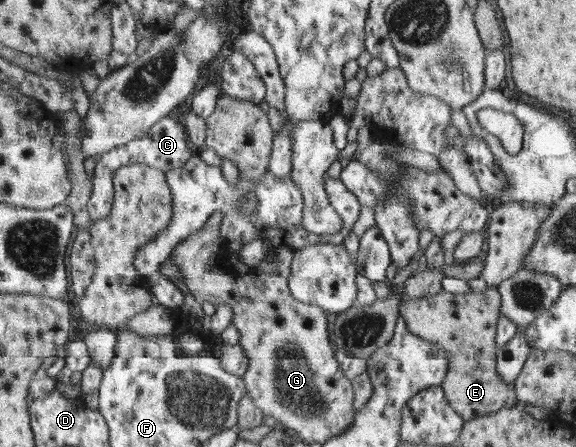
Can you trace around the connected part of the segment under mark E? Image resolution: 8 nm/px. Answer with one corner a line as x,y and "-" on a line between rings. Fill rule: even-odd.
486,288
484,292
470,292
467,294
450,294
445,291
435,296
425,298
405,297
400,305
400,315
407,321
407,326
415,335
435,343
448,351
450,366
442,384
445,396
450,404
465,421
473,420
483,415
499,411
501,408
511,408
517,404
517,396
512,384
505,384
496,370
496,346
493,346
495,324
497,322
497,308
499,295
495,288

